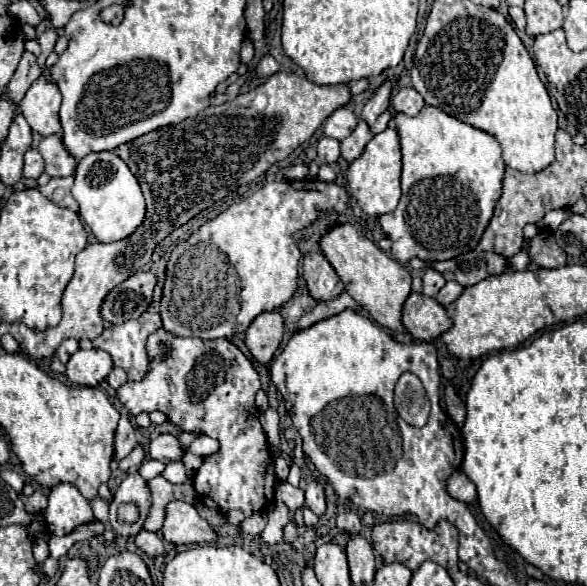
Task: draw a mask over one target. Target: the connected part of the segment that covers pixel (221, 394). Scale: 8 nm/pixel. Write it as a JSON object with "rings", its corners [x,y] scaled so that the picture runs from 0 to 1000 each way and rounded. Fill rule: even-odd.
{"rings":[[[278,558],[267,561],[261,572],[250,575],[250,606],[254,606],[254,633],[240,650],[220,650],[199,664],[203,684],[213,691],[213,698],[227,705],[257,705],[274,701],[284,708],[284,715],[302,725],[305,732],[329,739],[329,742],[353,742],[373,753],[373,770],[349,780],[342,800],[334,804],[329,814],[329,829],[336,838],[336,848],[346,852],[353,865],[370,869],[373,875],[387,875],[397,869],[407,869],[417,875],[417,882],[428,882],[431,875],[441,875],[458,865],[468,845],[468,790],[458,773],[458,756],[451,746],[451,735],[441,722],[441,698],[434,695],[434,671],[441,667],[441,640],[431,630],[428,616],[387,578],[363,578],[346,582],[339,575],[302,575]],[[264,582],[291,582],[295,599],[288,613],[264,616]]]}

